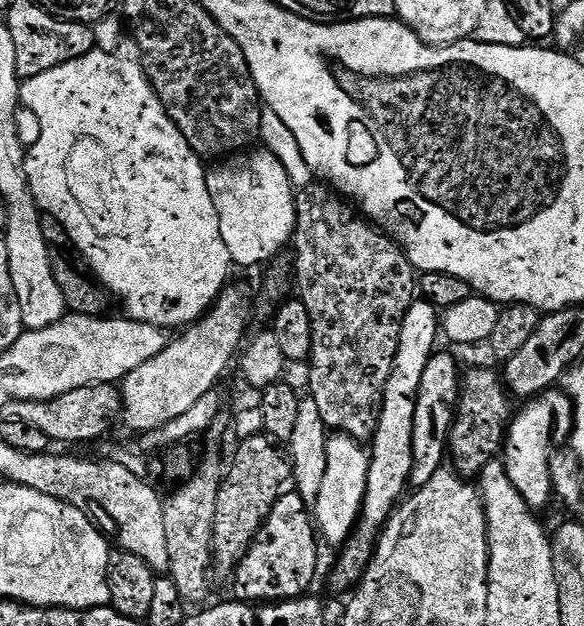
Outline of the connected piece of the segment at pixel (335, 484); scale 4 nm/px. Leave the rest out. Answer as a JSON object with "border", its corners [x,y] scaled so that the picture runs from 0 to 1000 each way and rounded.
{"border":[[[586,695],[562,696],[560,720],[557,765],[551,767],[550,788],[536,808],[536,826],[551,863],[586,874],[599,861],[622,816],[632,759],[632,724],[616,706]]]}

